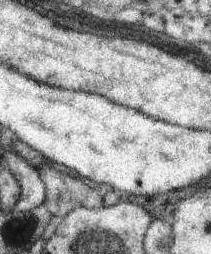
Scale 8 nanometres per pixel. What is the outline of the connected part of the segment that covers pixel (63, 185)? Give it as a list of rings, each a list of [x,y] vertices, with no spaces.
[[[45,162],[36,168],[45,185],[45,206],[51,215],[66,217],[74,208],[102,208],[102,198],[98,192],[83,181],[60,172]]]

